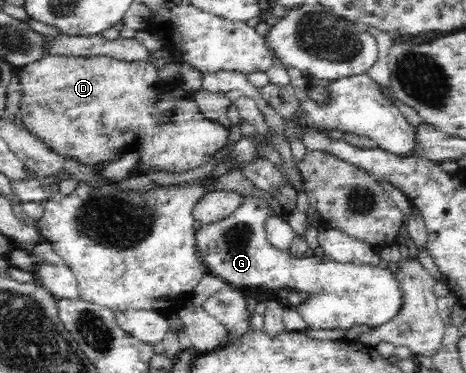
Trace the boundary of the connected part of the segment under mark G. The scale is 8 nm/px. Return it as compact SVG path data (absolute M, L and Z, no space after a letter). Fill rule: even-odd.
M244 196L241 206L233 214L223 220L201 224L199 230L195 232L196 243L204 254L204 264L208 273L219 279L225 284L235 287L249 288L262 287L263 290L277 294L282 289L291 289L298 292L306 292L309 299L297 310L302 315L308 328L332 330L334 328L343 331L353 328L353 326L367 325L370 328L387 324L399 316L405 297L399 287L396 274L389 268L379 268L369 266L369 264L357 264L357 262L347 262L341 264L331 258L323 256L317 252L316 257L293 256L288 250L275 248L267 238L265 222L275 216L271 207L261 199L261 197Z

